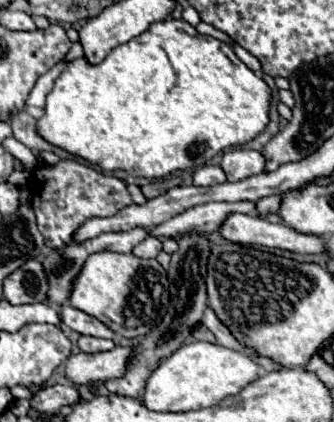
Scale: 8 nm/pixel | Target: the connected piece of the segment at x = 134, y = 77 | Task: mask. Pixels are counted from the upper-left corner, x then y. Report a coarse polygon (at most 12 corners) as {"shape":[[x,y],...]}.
{"shape":[[184,21],[66,65],[36,131],[158,179],[268,125],[270,89]]}

